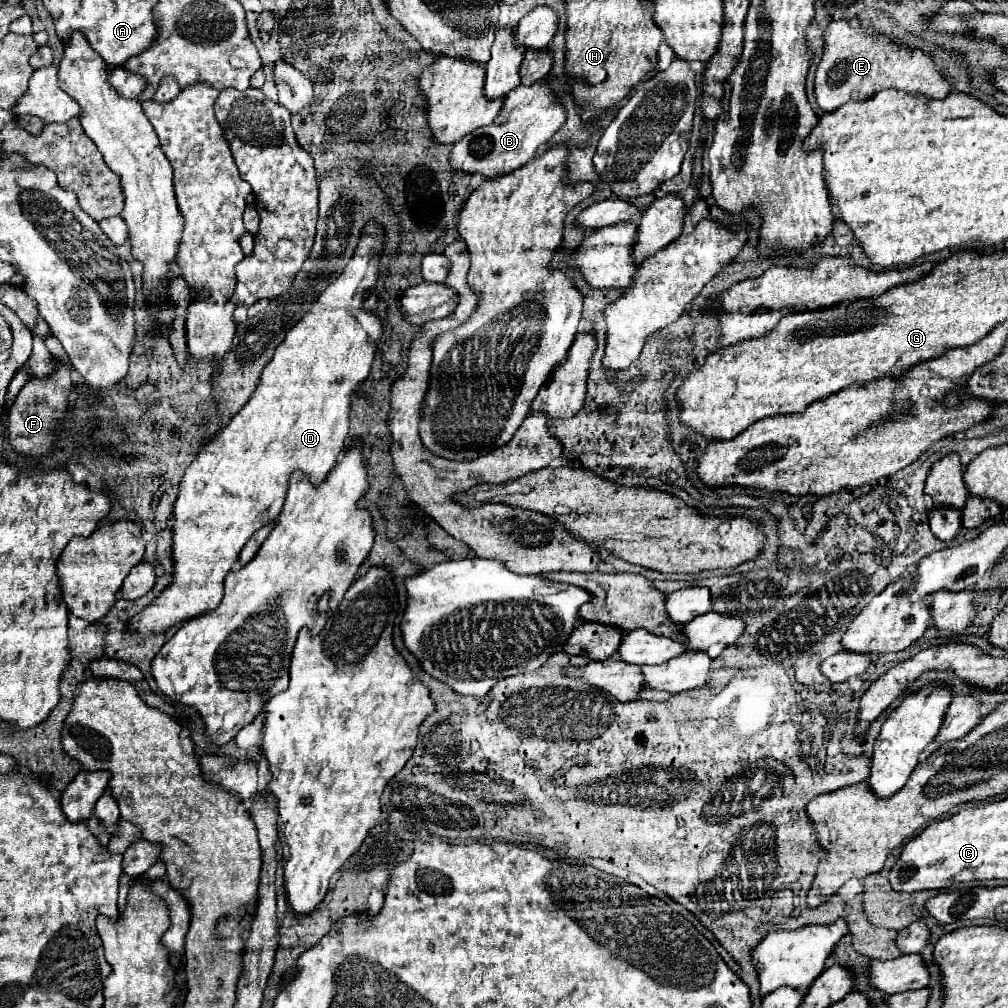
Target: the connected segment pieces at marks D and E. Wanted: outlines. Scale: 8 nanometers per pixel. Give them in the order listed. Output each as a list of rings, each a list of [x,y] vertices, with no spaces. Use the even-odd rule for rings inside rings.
[[[368,222],[362,240],[346,270],[320,294],[310,312],[286,334],[284,342],[276,348],[274,358],[264,368],[260,384],[250,402],[232,416],[220,432],[212,434],[198,450],[196,460],[184,470],[178,496],[172,508],[172,548],[174,562],[172,582],[160,592],[160,596],[134,618],[128,620],[126,630],[142,636],[168,632],[178,624],[184,624],[200,614],[216,610],[224,594],[224,578],[238,560],[240,550],[252,538],[256,530],[266,524],[274,524],[282,502],[286,498],[286,486],[294,470],[302,470],[314,486],[322,484],[338,460],[348,436],[348,404],[352,392],[366,380],[376,344],[382,332],[380,320],[362,310],[364,292],[376,284],[378,260],[376,252],[382,248],[384,232],[378,224]]]
[[[832,22],[824,30],[822,40],[824,40],[824,52],[822,52],[822,58],[818,62],[816,76],[814,76],[814,94],[822,112],[832,112],[850,100],[868,100],[870,96],[888,88],[902,90],[908,94],[922,94],[924,98],[930,98],[930,100],[946,98],[950,92],[950,86],[946,84],[946,80],[942,78],[942,74],[930,60],[932,56],[924,54],[922,50],[910,50],[910,48],[906,50],[904,46],[896,46],[888,38],[876,38],[876,36],[862,32],[860,28],[852,28],[848,22]]]

